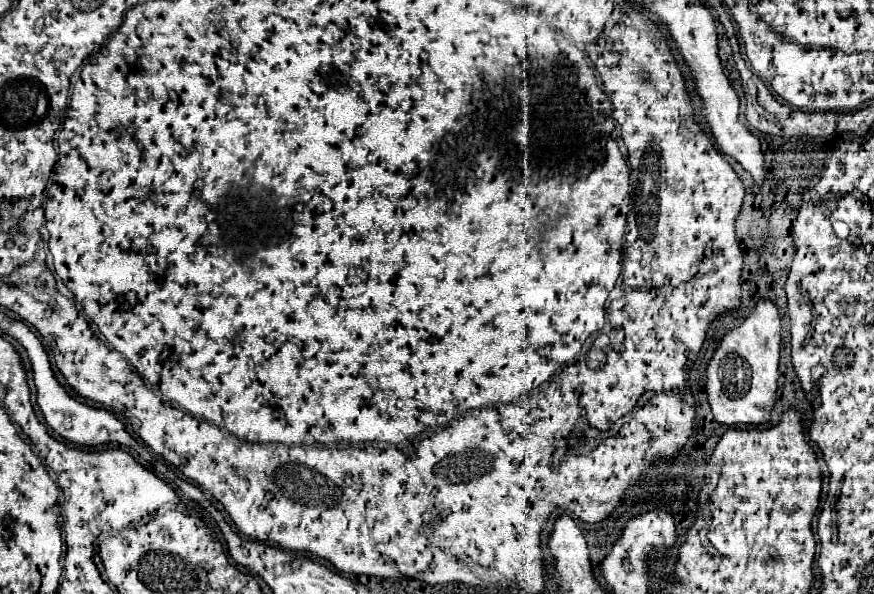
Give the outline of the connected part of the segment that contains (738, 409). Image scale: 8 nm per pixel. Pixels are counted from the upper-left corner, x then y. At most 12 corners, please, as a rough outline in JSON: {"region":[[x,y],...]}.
{"region":[[755,304],[707,368],[723,426],[767,424],[781,318]]}

